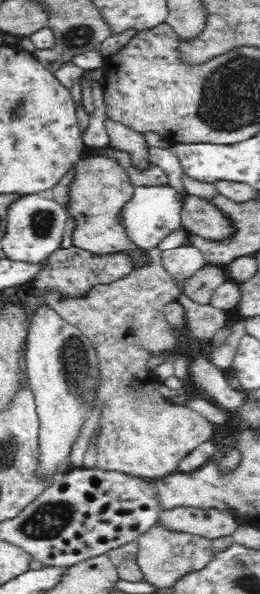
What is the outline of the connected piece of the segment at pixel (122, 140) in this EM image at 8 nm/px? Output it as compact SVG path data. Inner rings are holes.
M110 118L106 119L104 125L110 138L110 147L130 152L132 162L142 170L152 164L148 159L147 148L149 146L142 136L143 133L138 133L123 123L112 121Z

